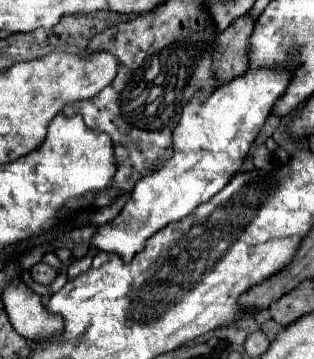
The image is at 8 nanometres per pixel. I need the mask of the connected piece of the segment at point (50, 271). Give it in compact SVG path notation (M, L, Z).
M40 262L40 264L32 266L30 276L32 276L32 280L34 280L34 282L44 284L44 286L50 286L50 284L54 282L54 278L56 278L56 270L54 270L52 266L48 266L48 264Z

